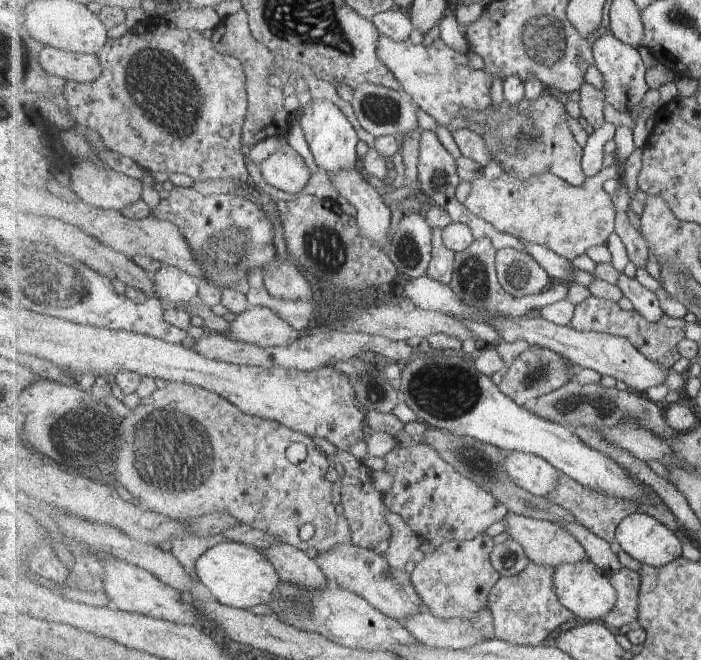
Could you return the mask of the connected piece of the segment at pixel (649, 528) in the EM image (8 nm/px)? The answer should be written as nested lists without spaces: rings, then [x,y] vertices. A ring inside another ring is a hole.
[[[633,513],[618,526],[616,540],[642,564],[662,567],[681,557],[681,540],[674,530],[645,513]]]

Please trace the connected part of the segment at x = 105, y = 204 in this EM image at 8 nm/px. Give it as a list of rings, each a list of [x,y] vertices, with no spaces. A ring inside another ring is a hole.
[[[91,157],[74,161],[73,164],[79,164],[79,168],[71,169],[70,190],[87,206],[119,212],[143,196],[145,184],[141,179],[99,168]]]

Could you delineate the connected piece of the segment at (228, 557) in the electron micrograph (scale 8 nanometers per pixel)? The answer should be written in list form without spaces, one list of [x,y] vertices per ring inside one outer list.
[[[232,541],[219,542],[203,553],[196,561],[195,574],[217,601],[237,609],[269,604],[283,582],[259,547]]]

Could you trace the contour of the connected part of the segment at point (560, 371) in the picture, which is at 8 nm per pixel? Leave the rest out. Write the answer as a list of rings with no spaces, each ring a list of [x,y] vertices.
[[[529,345],[527,348],[515,358],[499,383],[500,390],[520,406],[528,406],[539,397],[565,386],[569,381],[574,380],[576,373],[574,365],[563,355],[535,345]]]

